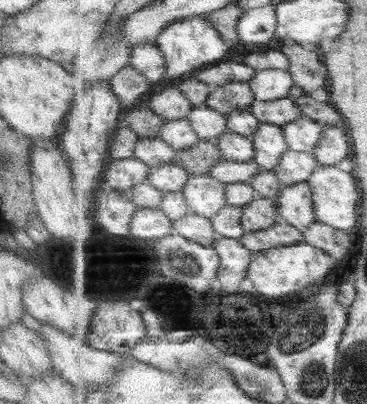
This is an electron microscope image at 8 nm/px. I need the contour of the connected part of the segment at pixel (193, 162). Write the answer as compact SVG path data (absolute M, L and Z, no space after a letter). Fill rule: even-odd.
M202 140L192 149L178 150L174 163L184 167L191 175L210 175L216 165L223 160L225 160L225 155L218 142Z

